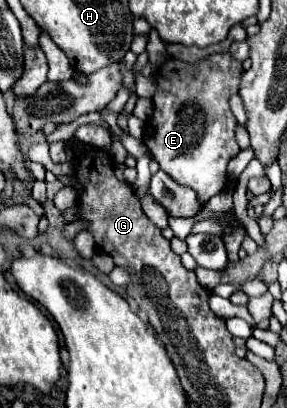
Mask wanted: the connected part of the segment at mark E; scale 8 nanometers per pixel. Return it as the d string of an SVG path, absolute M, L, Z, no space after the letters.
M230 52L212 54L196 64L168 58L156 74L154 116L146 124L144 144L148 144L148 152L160 164L160 170L176 182L192 186L202 202L226 188L226 166L240 152L234 136L238 122L228 98L238 94L242 74L242 62L232 58Z

